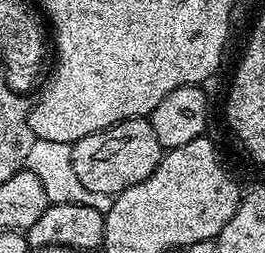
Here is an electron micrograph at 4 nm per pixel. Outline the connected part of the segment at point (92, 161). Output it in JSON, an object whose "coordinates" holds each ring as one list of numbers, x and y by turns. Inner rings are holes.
{"coordinates":[[132,118,106,130,83,136,83,140,72,143,75,176,90,192,103,192,114,196,122,194,127,188,147,180,151,172,161,162,162,149,151,128,148,118]]}

